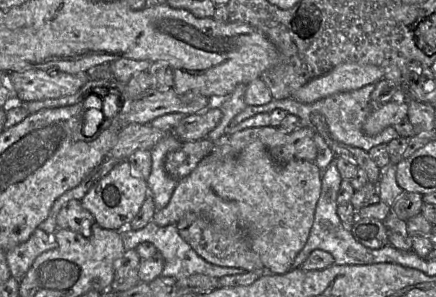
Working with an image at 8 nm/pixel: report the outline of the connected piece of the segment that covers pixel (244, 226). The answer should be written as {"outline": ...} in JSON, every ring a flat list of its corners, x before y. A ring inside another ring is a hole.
{"outline":[[260,141,251,142,236,156,224,156,222,153,213,153,212,151,187,177,178,182,169,204,165,208,156,211,153,221,158,226,164,227,170,224,177,224,178,221,188,213,197,213,223,228,240,228,245,231,249,237,252,249,259,255,265,266,265,273,285,274,292,269,295,257,308,240,314,221,316,204,321,193,322,174,314,161,296,160,287,164,278,164,273,160,265,145]]}

